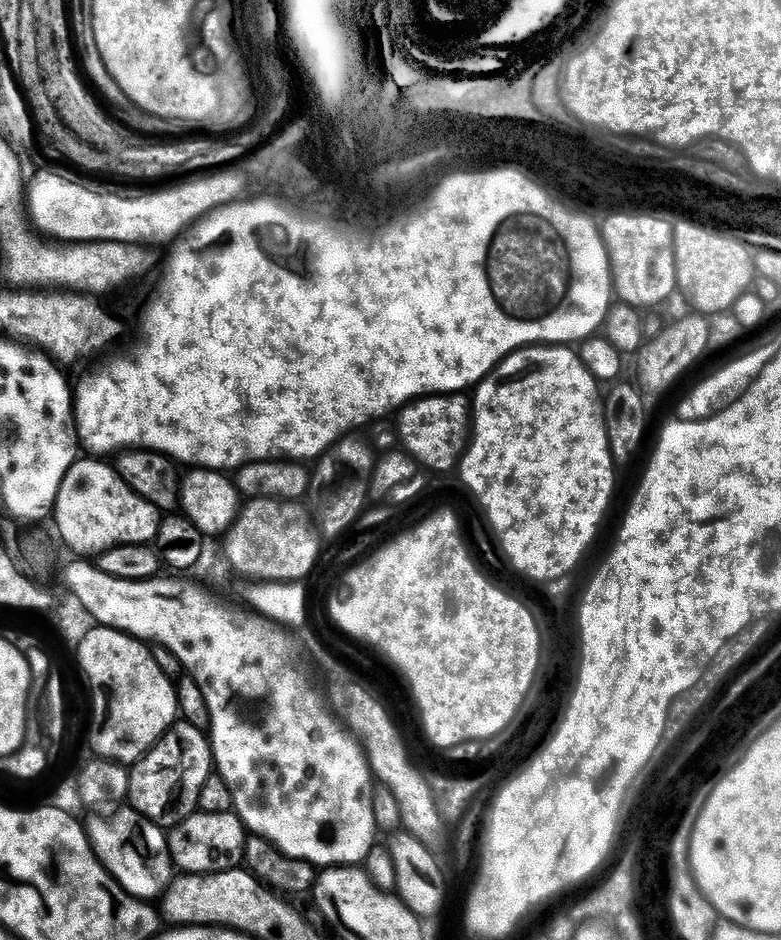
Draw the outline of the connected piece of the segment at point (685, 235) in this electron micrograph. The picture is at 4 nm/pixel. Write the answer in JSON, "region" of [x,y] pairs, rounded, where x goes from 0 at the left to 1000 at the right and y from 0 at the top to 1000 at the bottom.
{"region":[[[869,238],[862,241],[863,270],[866,271],[866,300],[869,310],[887,323],[890,331],[896,334],[909,332],[928,332],[936,330],[945,317],[964,305],[965,286],[963,284],[964,265],[951,254],[915,241],[900,243],[896,238]]]}

